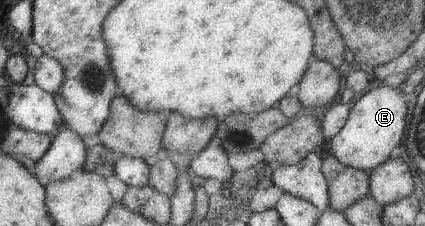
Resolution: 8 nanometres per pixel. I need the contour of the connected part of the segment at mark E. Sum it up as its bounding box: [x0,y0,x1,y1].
[329,84,407,173]

